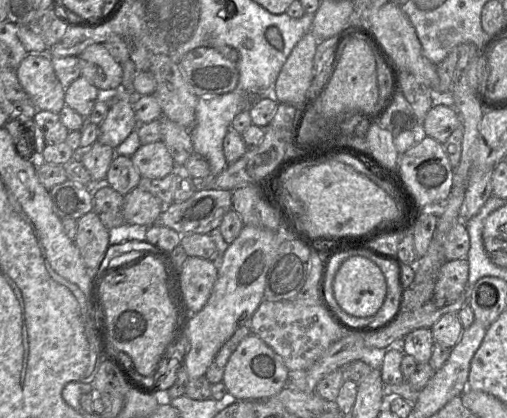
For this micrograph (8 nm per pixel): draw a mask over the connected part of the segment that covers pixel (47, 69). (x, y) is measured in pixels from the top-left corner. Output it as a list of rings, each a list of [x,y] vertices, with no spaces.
[[[27,53],[16,75],[28,95],[28,100],[38,109],[59,114],[65,104],[65,88],[54,71],[48,53]]]

